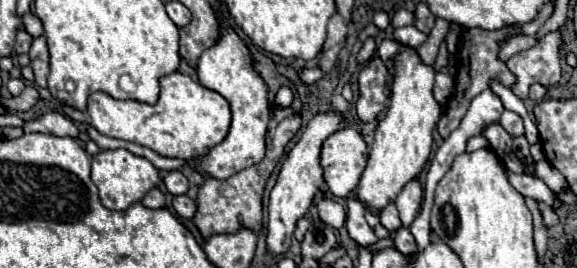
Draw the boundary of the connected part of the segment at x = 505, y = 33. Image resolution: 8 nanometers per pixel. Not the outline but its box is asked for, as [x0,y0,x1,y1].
[438,26,520,138]

